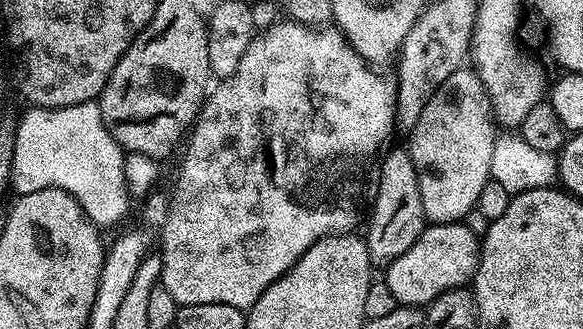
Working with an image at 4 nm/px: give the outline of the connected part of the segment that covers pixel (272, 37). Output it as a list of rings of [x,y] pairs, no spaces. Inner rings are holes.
[[[291,19],[283,21],[270,25],[260,35],[254,36],[243,59],[239,59],[239,67],[235,67],[235,75],[224,78],[218,84],[221,86],[217,90],[214,88],[206,96],[205,103],[191,126],[191,134],[187,139],[189,146],[185,149],[185,158],[181,161],[181,170],[177,173],[177,182],[169,197],[169,214],[159,230],[159,283],[164,289],[171,291],[171,299],[175,299],[178,306],[227,303],[236,309],[248,311],[257,302],[259,295],[263,295],[263,291],[267,291],[267,287],[271,287],[275,279],[284,275],[316,241],[332,237],[335,233],[354,232],[358,228],[356,225],[366,220],[367,210],[373,204],[373,196],[377,193],[379,154],[386,148],[385,140],[395,133],[397,86],[392,80],[383,81],[376,77],[369,70],[372,68],[362,61],[336,28],[323,27],[316,31]]]

